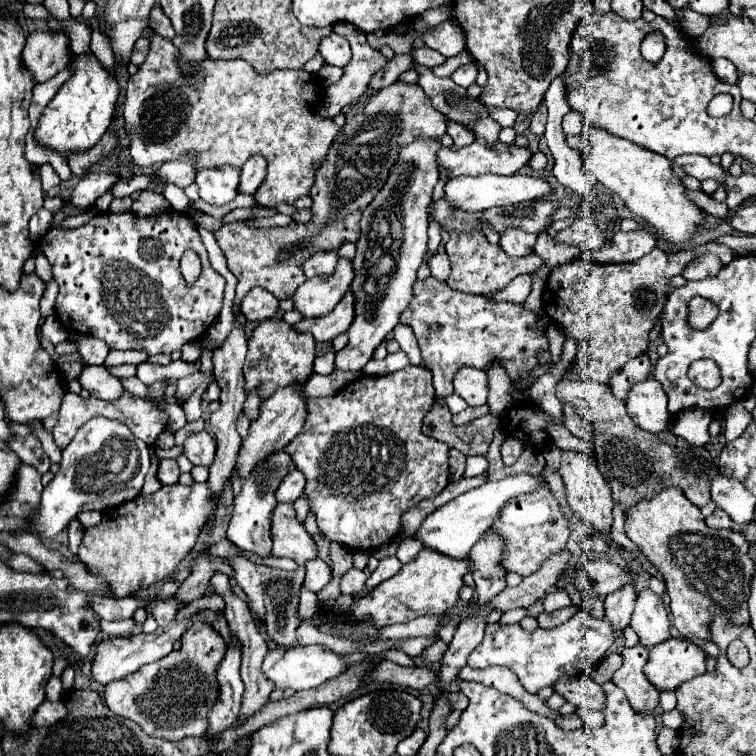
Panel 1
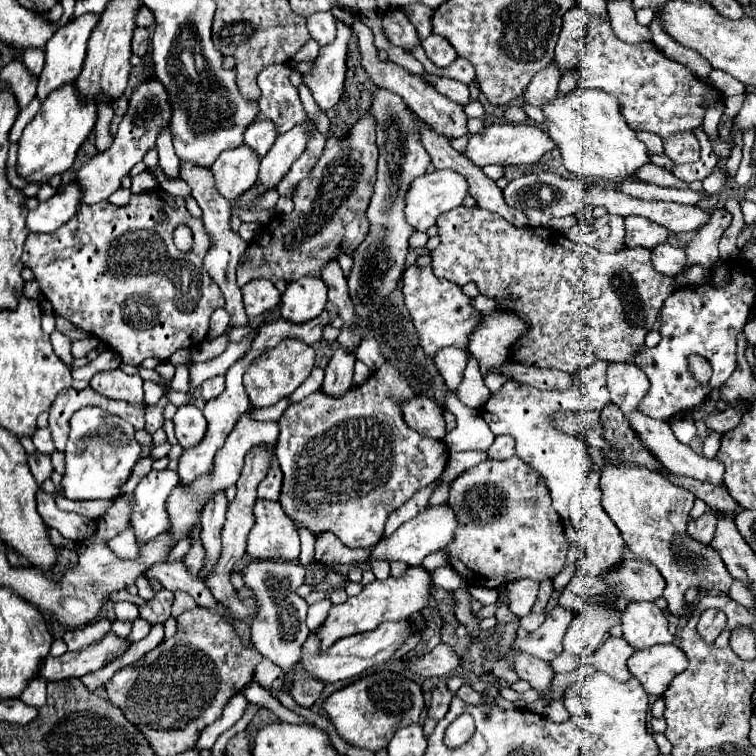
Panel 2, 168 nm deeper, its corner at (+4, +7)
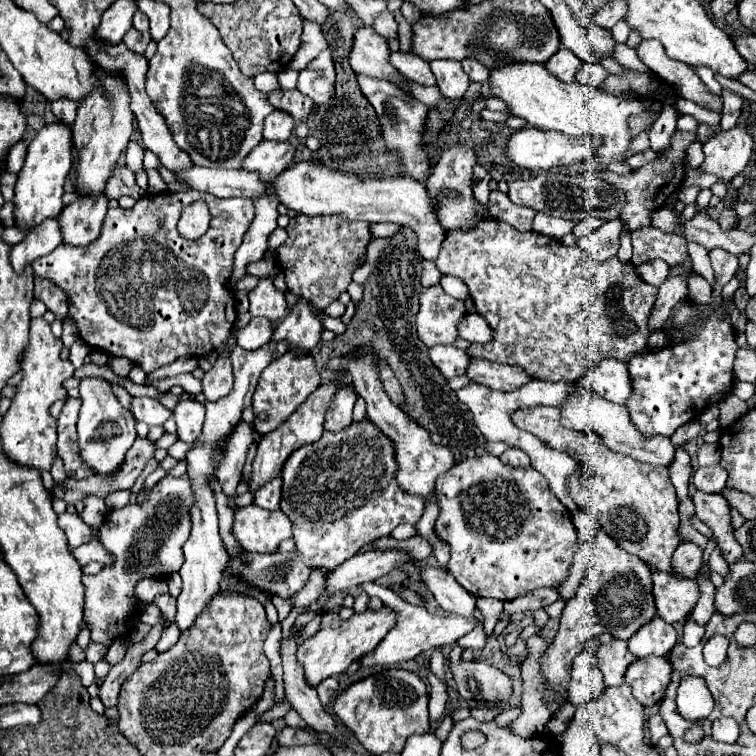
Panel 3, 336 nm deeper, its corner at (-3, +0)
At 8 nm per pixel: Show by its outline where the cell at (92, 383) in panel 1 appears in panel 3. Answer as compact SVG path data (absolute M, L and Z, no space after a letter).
M134 396L130 402L130 412L136 422L146 422L148 426L164 426L168 416L172 414L154 398L138 398Z

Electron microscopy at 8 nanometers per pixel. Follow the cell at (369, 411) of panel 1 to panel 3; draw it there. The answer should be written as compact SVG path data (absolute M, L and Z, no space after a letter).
M368 418L360 422L352 422L340 432L324 430L322 438L314 444L302 446L290 454L282 468L282 502L280 508L294 524L294 542L298 548L298 556L292 554L246 554L242 562L230 560L228 572L242 576L248 584L258 586L264 592L278 594L280 598L288 598L298 592L316 566L324 566L328 570L338 568L348 558L358 554L362 546L370 544L380 536L388 536L398 524L408 522L416 524L424 512L424 498L404 492L396 480L398 462L394 452L394 442L372 424Z

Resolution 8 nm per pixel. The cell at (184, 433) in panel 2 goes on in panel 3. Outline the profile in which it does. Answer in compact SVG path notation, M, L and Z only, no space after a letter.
M180 400L174 408L176 416L176 434L182 442L192 444L204 426L204 404L198 400Z

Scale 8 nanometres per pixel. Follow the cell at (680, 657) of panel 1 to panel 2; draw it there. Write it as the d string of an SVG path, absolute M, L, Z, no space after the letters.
M667 643L667 645L653 645L653 649L635 651L629 657L627 667L631 675L639 679L647 695L661 697L671 679L687 667L687 659L679 647Z

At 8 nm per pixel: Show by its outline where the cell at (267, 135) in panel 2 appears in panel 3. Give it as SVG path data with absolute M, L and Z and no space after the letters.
M272 112L264 124L264 140L288 142L294 130L294 120L286 112Z

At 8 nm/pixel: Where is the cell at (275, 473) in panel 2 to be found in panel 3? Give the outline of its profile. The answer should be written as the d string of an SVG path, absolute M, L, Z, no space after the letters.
M274 478L272 482L264 484L256 494L254 494L254 504L266 510L278 510L280 508L280 498L282 498L282 480Z

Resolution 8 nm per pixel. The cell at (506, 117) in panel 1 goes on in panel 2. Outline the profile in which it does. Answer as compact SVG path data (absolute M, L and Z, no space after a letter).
M425 71L425 81L429 85L433 85L439 93L443 93L445 97L449 97L455 103L467 105L469 103L469 87L461 81L453 81L449 77L439 77L439 75L431 75Z

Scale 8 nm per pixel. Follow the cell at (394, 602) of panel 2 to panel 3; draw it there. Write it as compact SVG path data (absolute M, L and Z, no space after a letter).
M380 606L378 610L366 610L362 614L354 614L348 620L340 618L334 612L324 612L322 616L322 626L320 630L304 640L298 646L298 660L304 666L304 674L310 686L316 686L318 682L322 682L328 676L336 676L342 674L352 662L356 662L364 652L370 652L386 634L388 630L392 630L396 626L398 614L394 608L390 606Z

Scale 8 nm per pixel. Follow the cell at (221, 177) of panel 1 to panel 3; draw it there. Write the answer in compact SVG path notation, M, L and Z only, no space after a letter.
M262 140L244 160L242 170L258 172L260 180L272 180L288 168L296 148L290 142L268 142Z

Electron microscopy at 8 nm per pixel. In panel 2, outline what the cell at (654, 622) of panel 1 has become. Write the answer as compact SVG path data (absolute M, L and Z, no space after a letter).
M629 603L621 615L621 627L625 641L635 649L647 649L659 643L673 643L674 636L667 631L667 617L655 603Z

